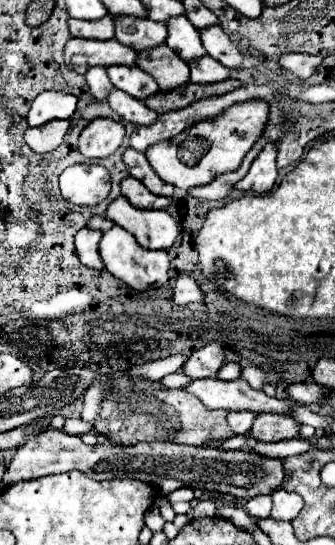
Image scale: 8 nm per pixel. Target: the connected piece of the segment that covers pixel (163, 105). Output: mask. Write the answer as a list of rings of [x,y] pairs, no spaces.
[[[228,78],[228,80],[222,80],[222,82],[212,82],[212,84],[194,84],[194,82],[186,82],[174,90],[158,90],[156,94],[148,96],[146,106],[152,108],[154,112],[158,114],[164,114],[164,112],[170,112],[170,110],[178,110],[178,108],[184,108],[188,104],[192,104],[192,100],[198,100],[200,96],[216,96],[220,92],[228,92],[230,88],[240,88],[240,80],[234,80],[234,78]]]

